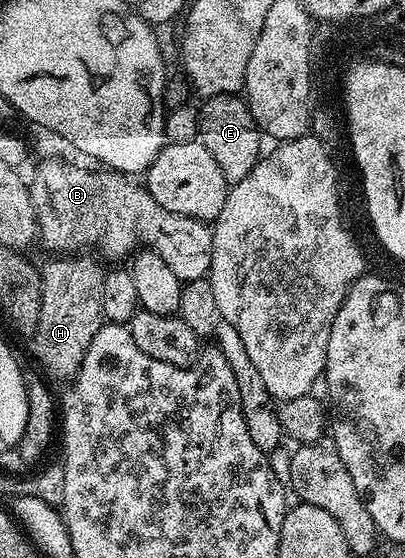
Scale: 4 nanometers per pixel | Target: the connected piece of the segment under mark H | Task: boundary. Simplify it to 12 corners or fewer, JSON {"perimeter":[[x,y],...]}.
{"perimeter":[[92,255],[39,266],[34,334],[49,378],[75,377],[105,324]]}

